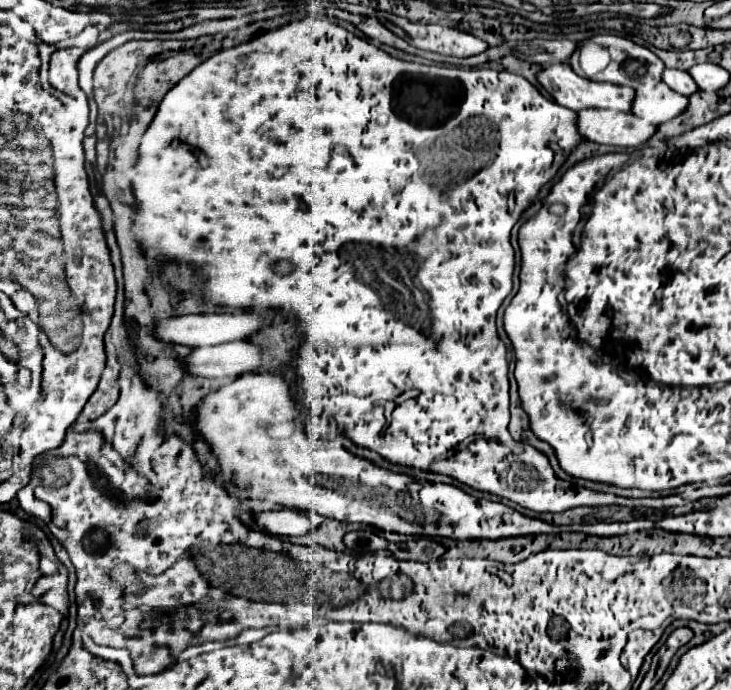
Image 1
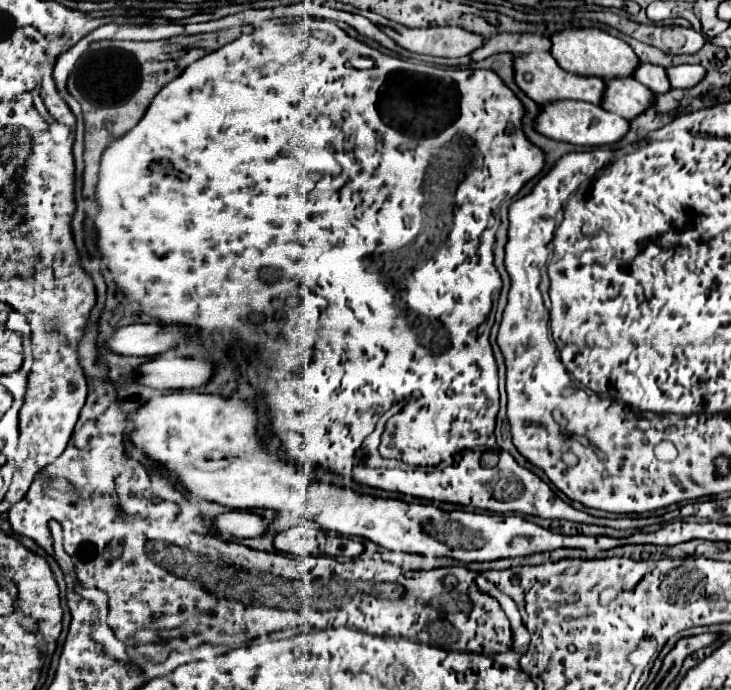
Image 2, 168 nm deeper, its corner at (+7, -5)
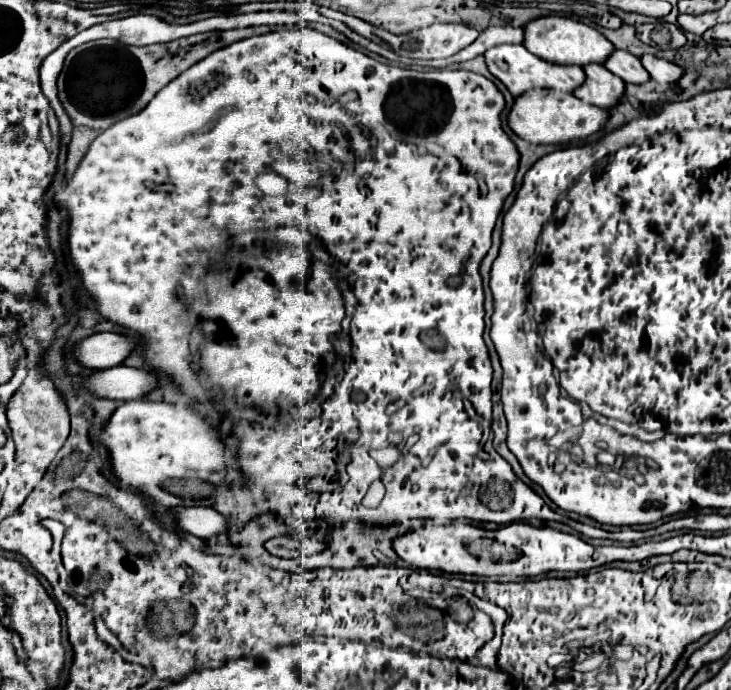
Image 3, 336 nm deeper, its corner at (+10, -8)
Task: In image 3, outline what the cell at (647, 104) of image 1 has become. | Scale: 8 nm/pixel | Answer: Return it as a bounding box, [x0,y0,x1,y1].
[574,64,624,110]

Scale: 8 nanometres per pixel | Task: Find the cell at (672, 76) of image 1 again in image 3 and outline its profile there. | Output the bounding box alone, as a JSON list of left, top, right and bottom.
[604,50,648,84]

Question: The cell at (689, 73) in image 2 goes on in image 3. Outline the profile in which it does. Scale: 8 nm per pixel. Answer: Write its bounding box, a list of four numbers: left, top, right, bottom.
[640,54,682,84]

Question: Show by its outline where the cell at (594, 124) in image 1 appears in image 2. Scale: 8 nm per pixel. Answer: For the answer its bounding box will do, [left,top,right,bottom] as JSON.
[535,103,629,147]

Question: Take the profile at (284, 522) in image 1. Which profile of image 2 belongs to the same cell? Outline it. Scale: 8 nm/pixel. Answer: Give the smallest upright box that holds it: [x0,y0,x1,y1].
[215,511,267,537]

